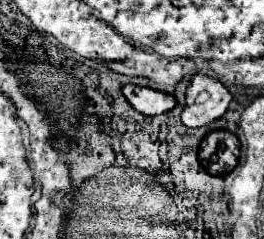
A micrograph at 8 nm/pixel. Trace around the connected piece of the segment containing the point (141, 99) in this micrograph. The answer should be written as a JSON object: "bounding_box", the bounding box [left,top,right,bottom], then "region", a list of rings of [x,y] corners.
{"bounding_box":[122,86,176,116],"region":[[[124,86],[122,88],[126,100],[142,114],[146,116],[158,116],[166,114],[176,106],[176,98],[172,94],[164,94],[152,88],[142,88],[142,86]]]}

